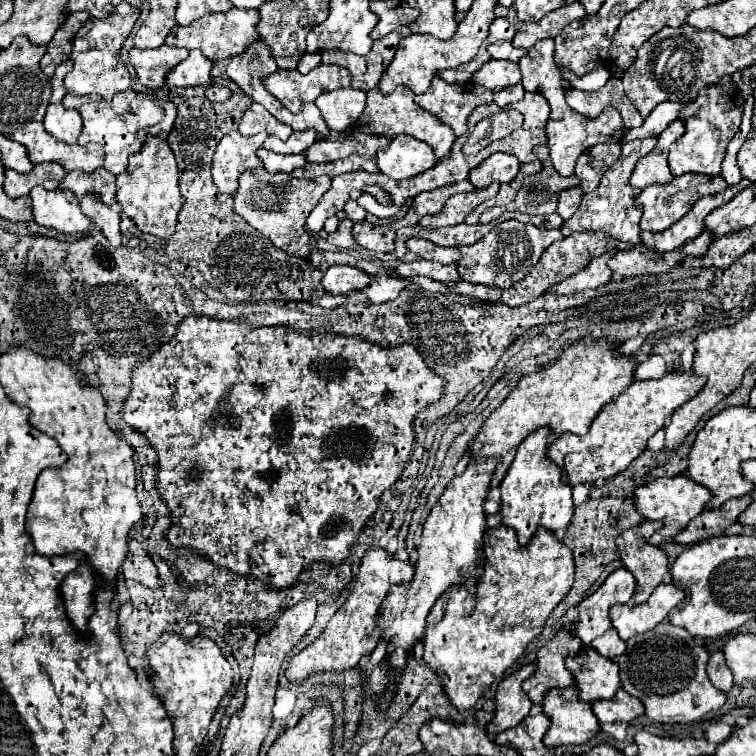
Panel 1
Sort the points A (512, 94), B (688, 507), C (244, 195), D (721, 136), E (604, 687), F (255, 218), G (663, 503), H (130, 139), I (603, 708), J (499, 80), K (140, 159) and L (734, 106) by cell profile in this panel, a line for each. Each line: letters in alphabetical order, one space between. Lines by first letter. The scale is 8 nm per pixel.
A
B G
C F
D L
E
H
I
J
K

